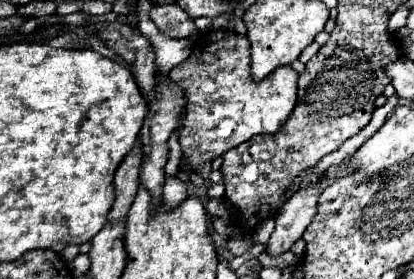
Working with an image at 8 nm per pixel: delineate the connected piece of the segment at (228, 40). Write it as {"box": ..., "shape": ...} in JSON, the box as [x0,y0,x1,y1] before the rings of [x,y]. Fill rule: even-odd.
{"box":[170,29,298,171],"shape":[[[232,29],[208,33],[214,35],[194,43],[194,57],[170,71],[172,81],[182,87],[186,97],[186,119],[180,131],[184,171],[194,171],[200,165],[214,161],[230,147],[236,147],[254,135],[278,133],[296,105],[298,73],[292,67],[278,67],[274,75],[254,83],[250,75],[248,39]]]}

